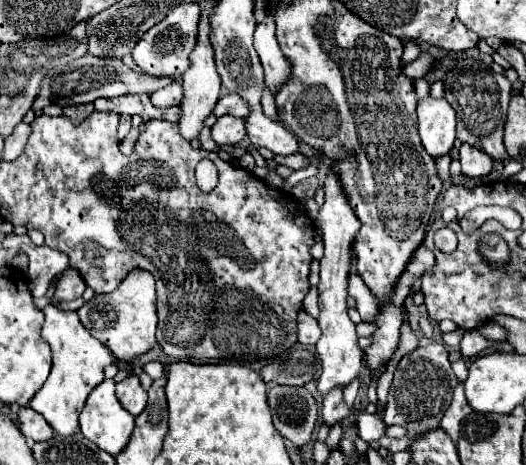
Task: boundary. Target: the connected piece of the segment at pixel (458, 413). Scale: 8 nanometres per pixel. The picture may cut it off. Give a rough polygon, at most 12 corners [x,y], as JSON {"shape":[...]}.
{"shape":[[463,386],[455,388],[453,402],[439,428],[457,444],[459,424],[473,412],[465,402]]}

